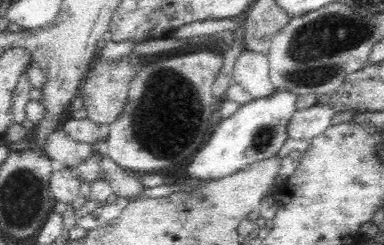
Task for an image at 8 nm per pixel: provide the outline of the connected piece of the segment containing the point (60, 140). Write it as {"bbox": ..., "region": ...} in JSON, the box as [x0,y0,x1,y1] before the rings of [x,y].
{"bbox":[43,129,94,168],"region":[[[63,129],[51,132],[43,148],[55,166],[62,168],[76,168],[94,151],[92,144],[73,140]]]}

